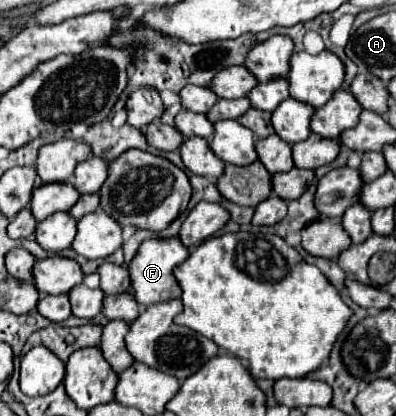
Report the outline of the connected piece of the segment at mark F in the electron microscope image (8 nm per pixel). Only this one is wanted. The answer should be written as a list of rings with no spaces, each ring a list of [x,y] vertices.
[[[179,236],[145,240],[137,250],[137,256],[129,264],[135,300],[143,306],[151,306],[151,304],[165,302],[165,300],[171,300],[171,298],[181,298],[181,286],[179,286],[177,278],[173,276],[173,268],[187,258],[189,258],[189,248],[183,246]]]

